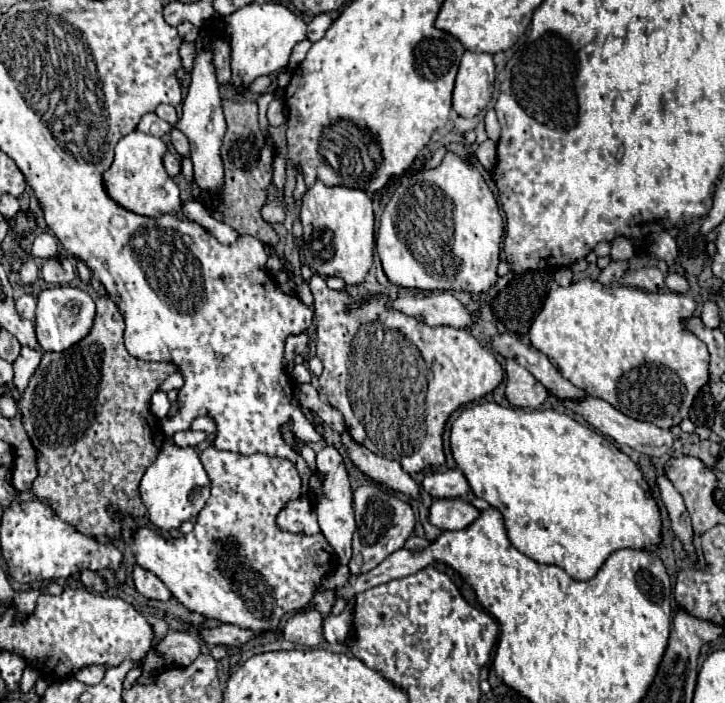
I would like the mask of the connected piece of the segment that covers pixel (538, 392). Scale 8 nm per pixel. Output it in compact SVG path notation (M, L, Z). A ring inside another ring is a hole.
M507 358L505 372L507 372L505 396L511 406L533 410L533 408L539 408L547 400L549 392L545 390L545 386L539 380L535 380L527 368L519 366L517 360Z

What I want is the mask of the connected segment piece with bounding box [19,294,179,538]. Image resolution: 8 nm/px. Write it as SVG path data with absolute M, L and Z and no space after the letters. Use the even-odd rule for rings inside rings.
M103 294L95 300L97 314L91 332L65 352L45 352L39 368L25 388L19 408L23 414L23 426L37 450L39 476L33 482L31 492L45 500L61 520L81 528L85 534L109 536L119 534L119 524L111 520L113 512L125 512L131 516L145 516L147 508L139 496L139 482L149 464L155 462L157 452L165 440L159 420L149 410L153 392L173 372L179 372L175 362L145 362L133 358L123 344L123 314L117 304Z

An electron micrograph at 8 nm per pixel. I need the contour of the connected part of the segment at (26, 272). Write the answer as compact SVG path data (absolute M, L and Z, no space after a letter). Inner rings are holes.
M25 262L23 266L21 266L21 282L25 284L25 286L33 286L35 282L37 282L37 274L39 270L37 270L37 266L33 264L33 262Z

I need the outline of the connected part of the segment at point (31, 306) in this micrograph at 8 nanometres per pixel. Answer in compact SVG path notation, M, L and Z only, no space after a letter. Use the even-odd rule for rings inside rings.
M23 294L21 298L17 298L17 310L23 318L27 320L35 320L35 308L37 308L37 300L31 294Z

